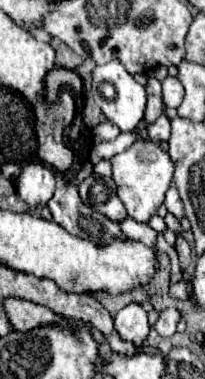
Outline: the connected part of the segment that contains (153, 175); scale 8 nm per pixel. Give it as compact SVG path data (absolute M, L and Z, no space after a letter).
M136 140L128 150L116 154L112 158L112 178L118 186L118 198L128 210L128 216L138 222L148 222L152 214L162 206L164 194L172 184L172 160L168 152L164 152L154 142Z

